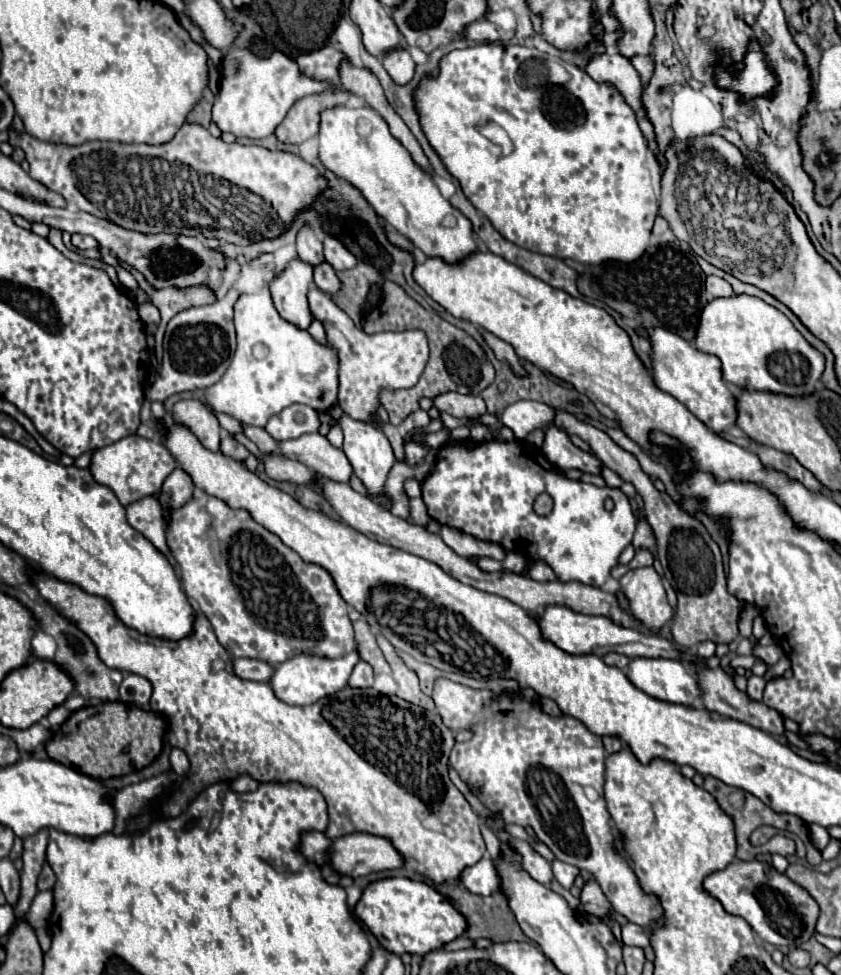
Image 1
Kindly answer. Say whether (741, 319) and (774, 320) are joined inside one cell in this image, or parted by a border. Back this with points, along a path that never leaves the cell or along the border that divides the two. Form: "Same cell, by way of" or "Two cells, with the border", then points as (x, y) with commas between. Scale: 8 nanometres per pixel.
Same cell, by way of (758, 321)

